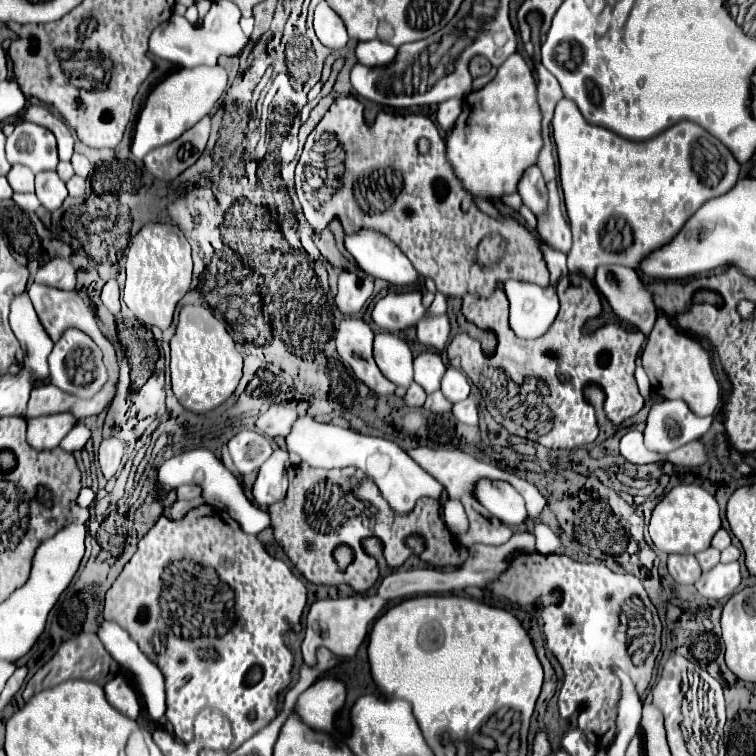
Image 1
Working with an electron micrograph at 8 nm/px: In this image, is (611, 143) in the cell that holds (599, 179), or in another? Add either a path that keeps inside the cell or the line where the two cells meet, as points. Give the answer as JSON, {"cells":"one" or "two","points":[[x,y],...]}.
{"cells":"one","points":[[601,160]]}

